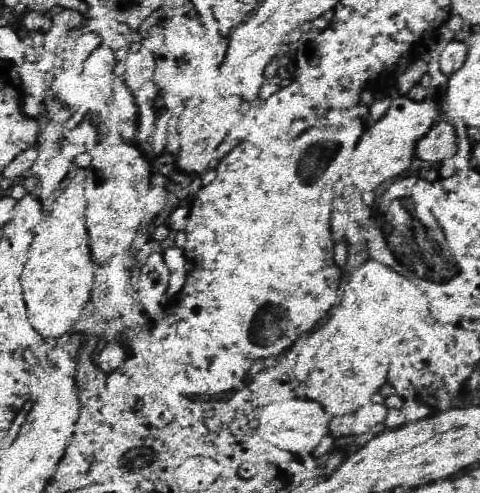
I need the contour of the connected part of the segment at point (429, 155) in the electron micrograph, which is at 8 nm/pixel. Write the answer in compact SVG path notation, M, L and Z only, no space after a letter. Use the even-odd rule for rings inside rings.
M437 121L417 143L415 155L427 163L441 163L455 151L453 127L445 121Z

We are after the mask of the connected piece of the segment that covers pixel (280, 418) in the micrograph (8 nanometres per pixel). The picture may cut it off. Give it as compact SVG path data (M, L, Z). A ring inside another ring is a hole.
M293 397L285 403L273 403L267 407L267 411L263 411L261 431L271 445L303 457L303 455L311 455L313 449L321 443L321 439L329 435L329 417L319 403Z

